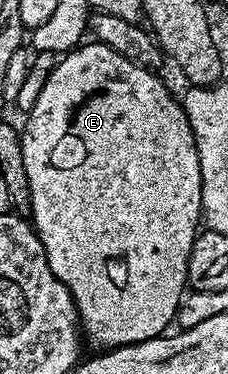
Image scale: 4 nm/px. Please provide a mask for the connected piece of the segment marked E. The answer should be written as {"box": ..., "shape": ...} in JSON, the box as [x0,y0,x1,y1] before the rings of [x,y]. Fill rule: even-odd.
{"box":[21,44,202,348],"shape":[[[82,44],[76,50],[69,51],[54,65],[53,70],[47,76],[47,80],[43,84],[43,92],[39,92],[39,100],[35,100],[35,104],[27,111],[29,118],[23,125],[21,130],[21,143],[23,144],[23,165],[27,167],[27,184],[31,188],[31,225],[36,230],[39,240],[43,244],[43,248],[47,252],[47,264],[51,268],[51,272],[55,272],[55,276],[62,284],[67,287],[69,294],[73,297],[73,303],[77,309],[77,317],[79,319],[80,329],[83,331],[84,337],[89,338],[97,345],[97,348],[112,348],[114,346],[130,346],[131,344],[139,344],[143,340],[151,340],[152,338],[160,338],[170,329],[173,318],[178,317],[181,309],[181,300],[186,297],[187,283],[189,281],[189,273],[187,272],[187,264],[191,256],[191,248],[193,242],[197,239],[199,227],[202,225],[201,206],[200,206],[200,162],[199,152],[196,151],[195,136],[192,135],[191,124],[188,123],[182,103],[177,98],[173,99],[173,94],[156,78],[157,74],[152,69],[140,66],[131,59],[125,59],[119,52],[113,51],[112,48],[102,44]]]}

